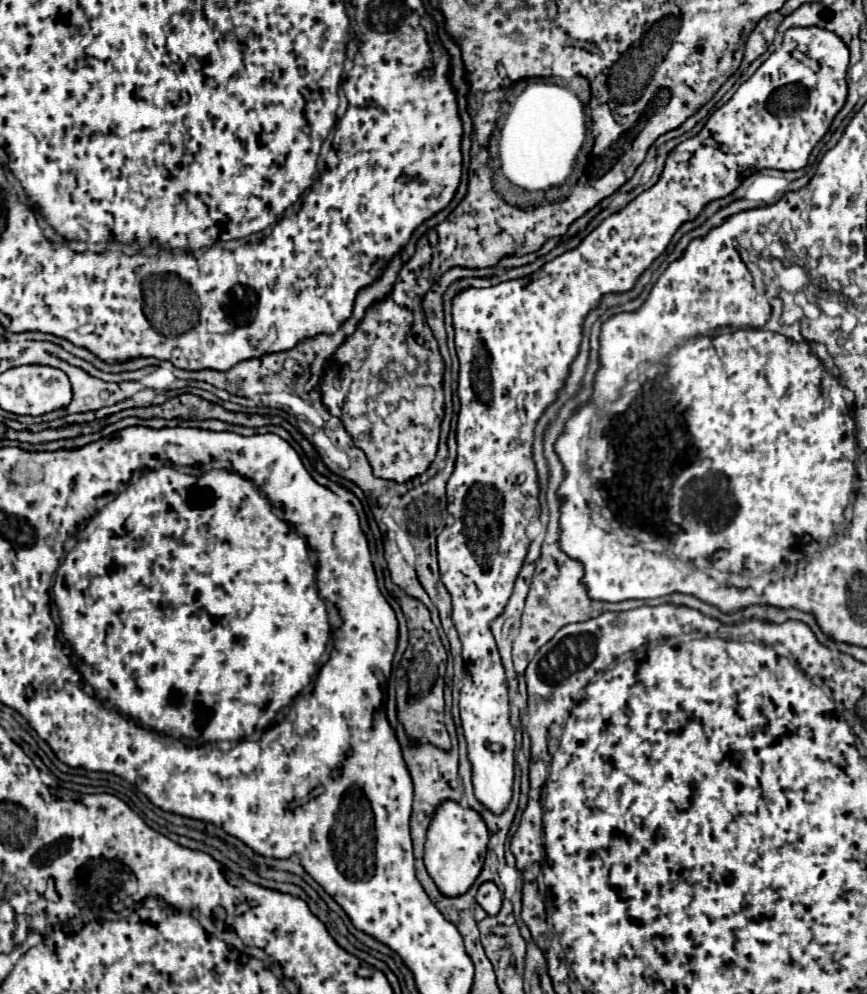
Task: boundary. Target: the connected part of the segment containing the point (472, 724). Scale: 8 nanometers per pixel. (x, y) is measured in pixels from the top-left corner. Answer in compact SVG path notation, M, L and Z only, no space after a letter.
M788 29L782 47L738 87L734 97L708 119L704 129L696 137L682 141L668 155L664 171L654 187L640 193L622 211L604 219L576 249L544 263L544 267L530 275L530 279L506 281L490 289L466 289L452 301L456 351L460 357L458 459L446 487L448 513L454 517L454 523L438 535L438 563L442 583L452 597L452 621L458 629L464 647L462 657L468 669L460 691L460 719L468 745L468 761L472 765L474 795L494 815L502 815L512 799L516 743L515 729L510 725L508 683L490 623L502 615L512 595L514 581L530 545L524 529L540 513L538 483L532 461L534 425L564 385L568 367L574 361L582 339L580 325L588 311L598 305L600 295L632 289L640 273L664 253L676 229L684 221L694 219L706 203L726 197L738 187L738 181L754 171L766 167L780 171L802 169L808 163L814 145L826 135L834 115L846 101L848 57L848 47L840 37L826 29Z

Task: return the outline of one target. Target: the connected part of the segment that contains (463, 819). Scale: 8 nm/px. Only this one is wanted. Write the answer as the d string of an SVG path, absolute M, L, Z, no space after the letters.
M444 801L436 809L424 845L424 865L444 897L460 897L472 887L484 867L486 845L488 829L476 811L464 809L454 801Z

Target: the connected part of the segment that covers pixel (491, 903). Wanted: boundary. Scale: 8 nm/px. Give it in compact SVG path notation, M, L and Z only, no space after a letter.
M484 883L480 885L478 893L476 893L476 901L480 903L480 907L490 915L498 915L500 909L502 909L502 901L504 901L504 895L502 891L494 885L494 883Z

